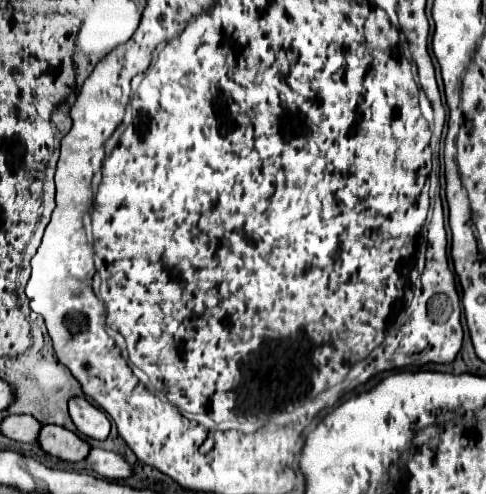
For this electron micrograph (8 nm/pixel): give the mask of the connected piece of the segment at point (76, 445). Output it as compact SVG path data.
M43 426L39 434L39 444L45 452L67 462L85 460L91 450L91 446L83 442L75 432L65 430L61 426Z

